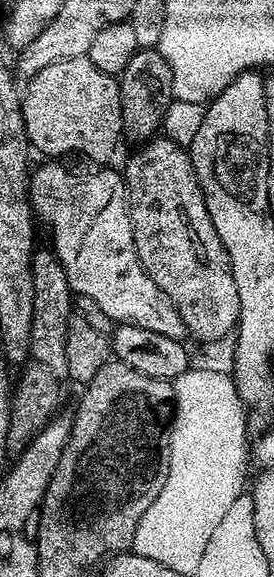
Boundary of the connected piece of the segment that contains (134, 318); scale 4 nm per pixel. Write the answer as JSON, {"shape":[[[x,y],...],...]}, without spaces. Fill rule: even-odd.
{"shape":[[[112,188],[112,194],[104,202],[102,224],[94,228],[84,228],[80,232],[78,250],[74,250],[76,256],[70,262],[62,262],[62,256],[56,257],[62,270],[66,270],[66,278],[73,293],[77,297],[85,296],[90,303],[97,304],[110,319],[125,324],[137,324],[146,330],[154,330],[154,334],[166,334],[166,338],[183,341],[186,329],[176,307],[140,264],[128,217],[128,198],[122,198],[125,191],[126,188]],[[96,240],[98,246],[94,246]]]}

